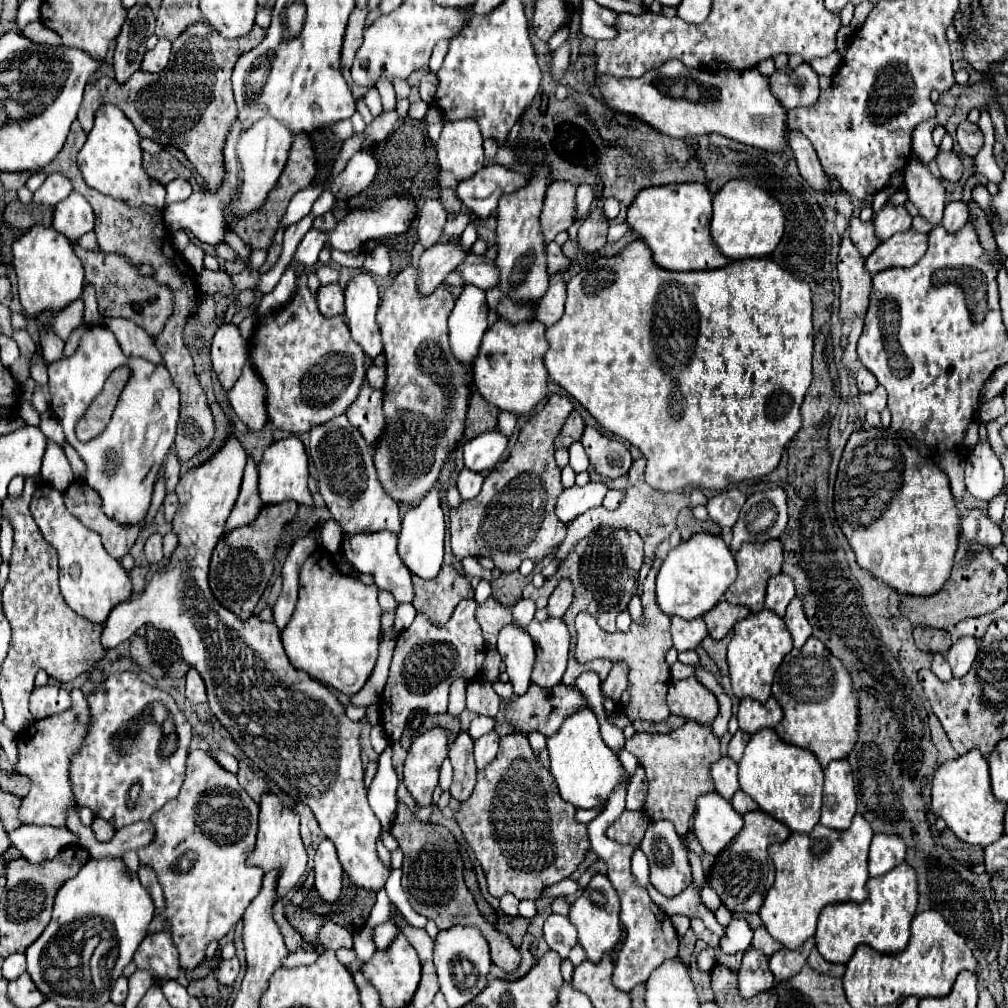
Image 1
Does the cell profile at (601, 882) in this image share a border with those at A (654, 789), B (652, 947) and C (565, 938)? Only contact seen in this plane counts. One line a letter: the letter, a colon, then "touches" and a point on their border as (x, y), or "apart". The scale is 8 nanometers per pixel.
A: apart
B: touches (619, 901)
C: touches (575, 928)

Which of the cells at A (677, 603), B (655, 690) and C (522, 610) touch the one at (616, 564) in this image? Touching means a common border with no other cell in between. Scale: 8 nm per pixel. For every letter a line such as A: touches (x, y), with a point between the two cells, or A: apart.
A: apart
B: touches (595, 621)
C: touches (531, 600)

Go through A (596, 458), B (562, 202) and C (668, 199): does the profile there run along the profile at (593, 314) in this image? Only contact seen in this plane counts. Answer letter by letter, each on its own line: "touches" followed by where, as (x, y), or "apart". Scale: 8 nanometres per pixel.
A: touches (621, 439)
B: apart
C: touches (677, 270)

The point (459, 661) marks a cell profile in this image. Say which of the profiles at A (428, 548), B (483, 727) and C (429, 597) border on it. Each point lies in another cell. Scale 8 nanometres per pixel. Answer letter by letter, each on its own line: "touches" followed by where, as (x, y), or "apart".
A: apart
B: apart
C: touches (448, 618)

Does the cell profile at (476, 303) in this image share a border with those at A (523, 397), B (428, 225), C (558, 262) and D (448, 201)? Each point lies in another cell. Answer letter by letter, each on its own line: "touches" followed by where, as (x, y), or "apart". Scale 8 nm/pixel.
A: touches (479, 348)
B: apart
C: apart
D: apart

